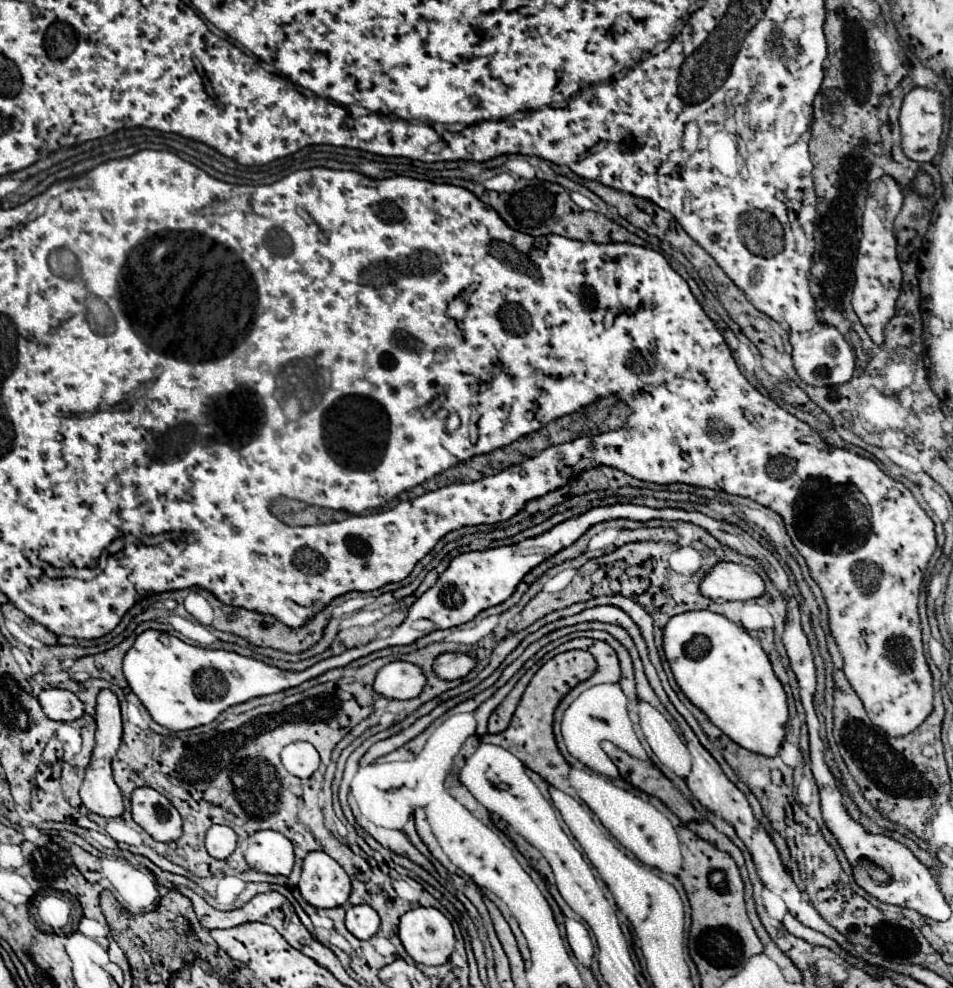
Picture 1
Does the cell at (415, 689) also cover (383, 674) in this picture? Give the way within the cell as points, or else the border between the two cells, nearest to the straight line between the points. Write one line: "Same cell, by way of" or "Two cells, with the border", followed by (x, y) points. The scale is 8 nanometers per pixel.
Same cell, by way of (399, 679)

